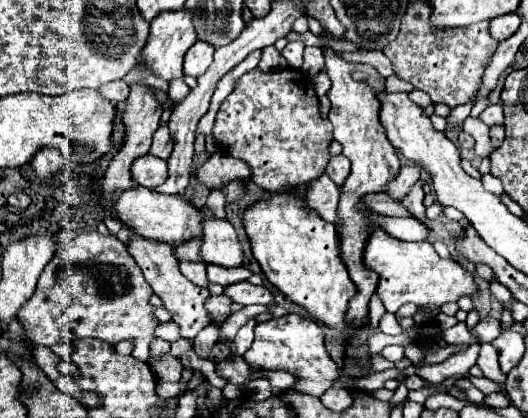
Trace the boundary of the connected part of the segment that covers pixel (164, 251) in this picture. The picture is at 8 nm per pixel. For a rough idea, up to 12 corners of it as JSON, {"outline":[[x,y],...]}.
{"outline":[[136,233],[128,253],[180,327],[194,337],[208,325],[208,289],[180,269],[170,245]]}

